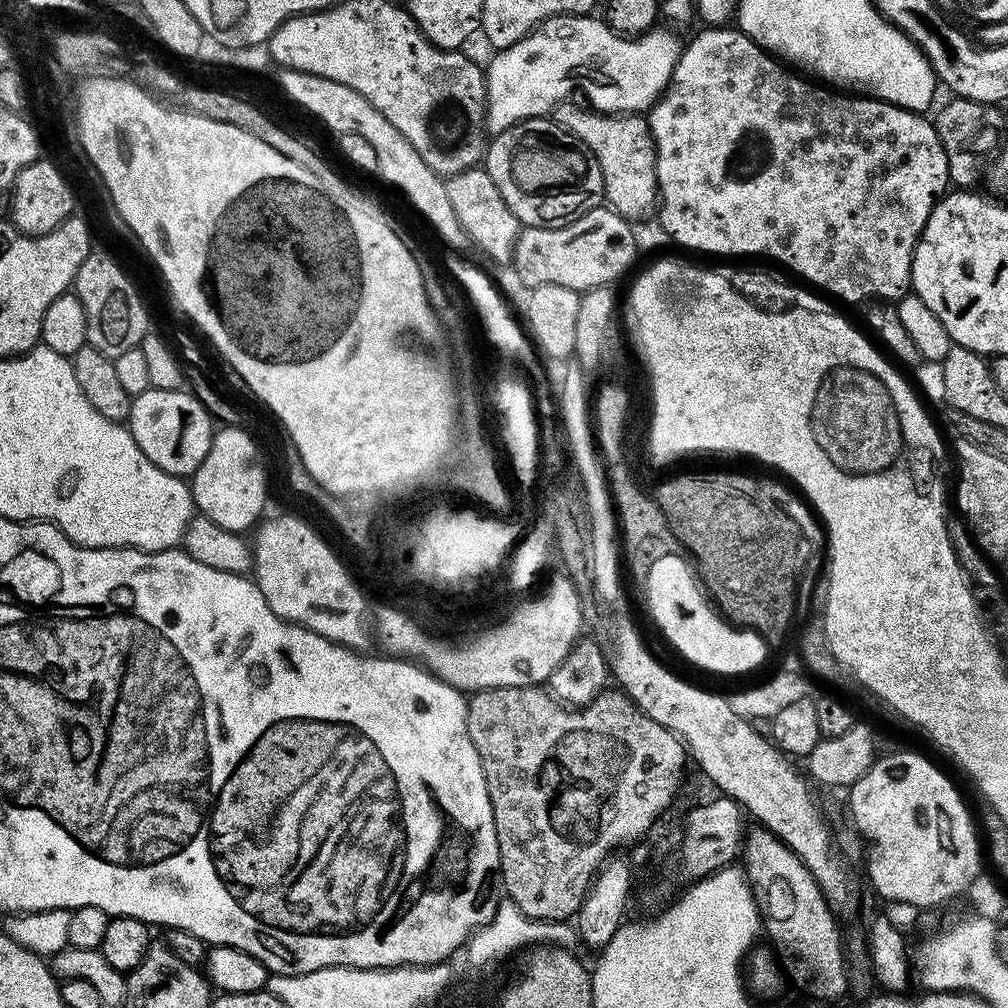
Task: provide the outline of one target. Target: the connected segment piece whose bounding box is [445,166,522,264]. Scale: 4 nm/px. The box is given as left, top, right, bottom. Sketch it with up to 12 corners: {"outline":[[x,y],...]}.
{"outline":[[487,169],[447,177],[469,239],[511,261],[522,229]]}

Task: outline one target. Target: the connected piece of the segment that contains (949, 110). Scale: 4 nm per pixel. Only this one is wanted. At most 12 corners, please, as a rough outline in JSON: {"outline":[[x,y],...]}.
{"outline":[[952,98],[934,116],[948,179],[972,186],[1001,143],[994,104]]}

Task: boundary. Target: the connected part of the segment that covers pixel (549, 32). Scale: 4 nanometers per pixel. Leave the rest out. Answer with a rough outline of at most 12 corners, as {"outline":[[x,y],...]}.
{"outline":[[551,16],[486,64],[486,127],[547,117],[580,88],[644,114],[672,81],[668,26],[620,36]]}

